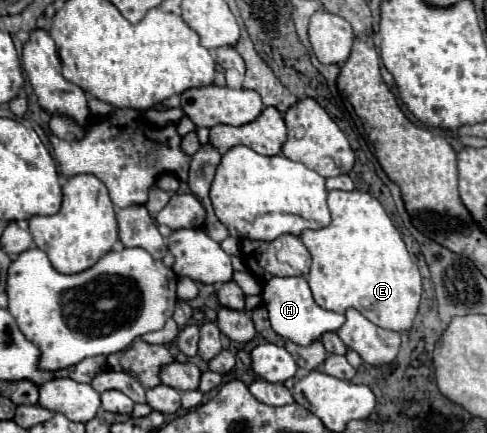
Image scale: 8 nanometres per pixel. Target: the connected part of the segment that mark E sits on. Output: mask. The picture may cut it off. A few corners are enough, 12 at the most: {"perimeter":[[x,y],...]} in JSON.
{"perimeter":[[371,194],[305,230],[315,302],[407,332],[421,274]]}

